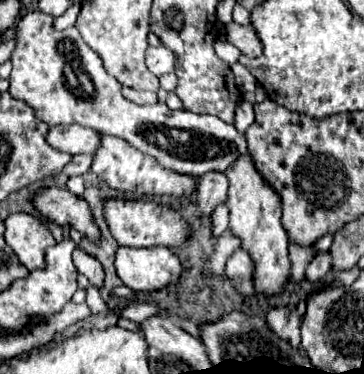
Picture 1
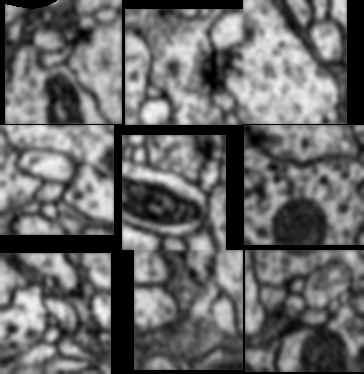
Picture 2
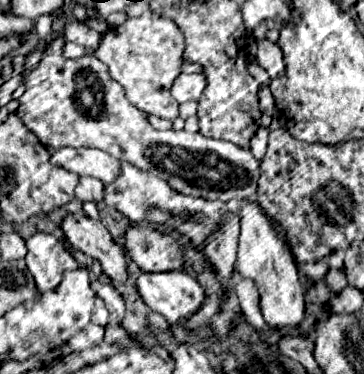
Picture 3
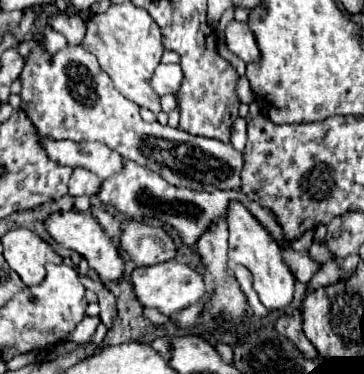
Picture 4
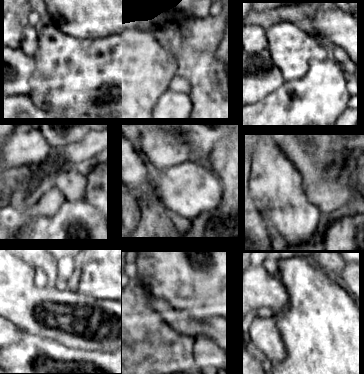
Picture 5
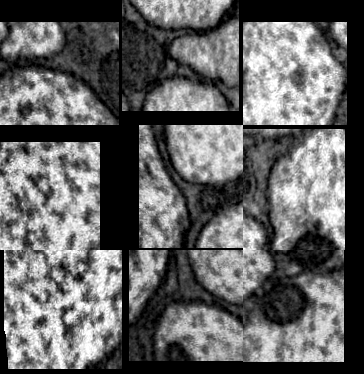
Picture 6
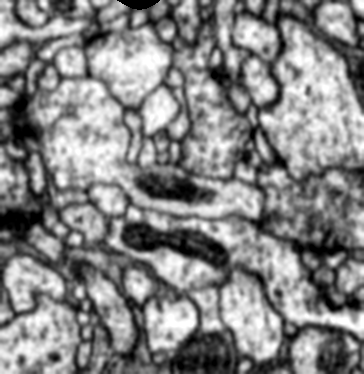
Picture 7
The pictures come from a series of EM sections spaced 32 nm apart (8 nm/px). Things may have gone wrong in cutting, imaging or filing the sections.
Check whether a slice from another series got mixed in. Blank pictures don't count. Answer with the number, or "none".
6

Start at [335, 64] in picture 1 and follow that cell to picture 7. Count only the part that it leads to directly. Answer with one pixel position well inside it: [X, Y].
[319, 122]

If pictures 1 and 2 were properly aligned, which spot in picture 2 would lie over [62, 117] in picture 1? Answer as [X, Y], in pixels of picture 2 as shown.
[34, 143]

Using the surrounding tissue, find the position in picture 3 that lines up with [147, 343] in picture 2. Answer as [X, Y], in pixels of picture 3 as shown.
[170, 330]

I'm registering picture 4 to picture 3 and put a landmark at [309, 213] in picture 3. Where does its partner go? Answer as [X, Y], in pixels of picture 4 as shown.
[292, 196]

